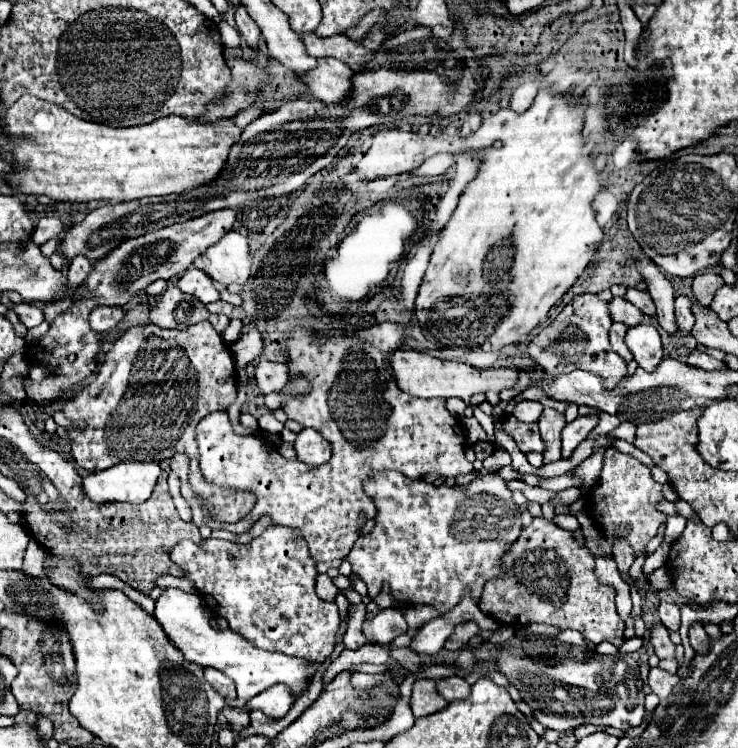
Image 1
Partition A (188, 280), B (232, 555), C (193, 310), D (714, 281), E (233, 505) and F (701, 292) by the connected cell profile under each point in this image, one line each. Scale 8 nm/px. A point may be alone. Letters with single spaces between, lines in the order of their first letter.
A
B
C
D F
E

